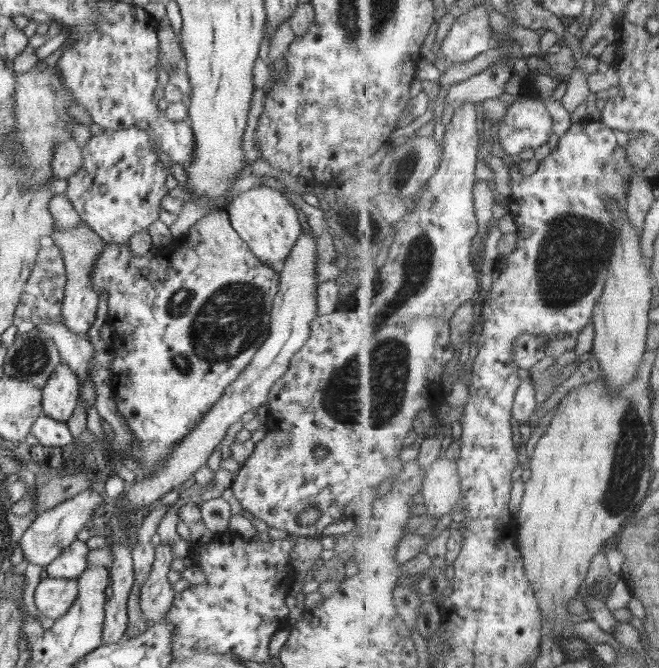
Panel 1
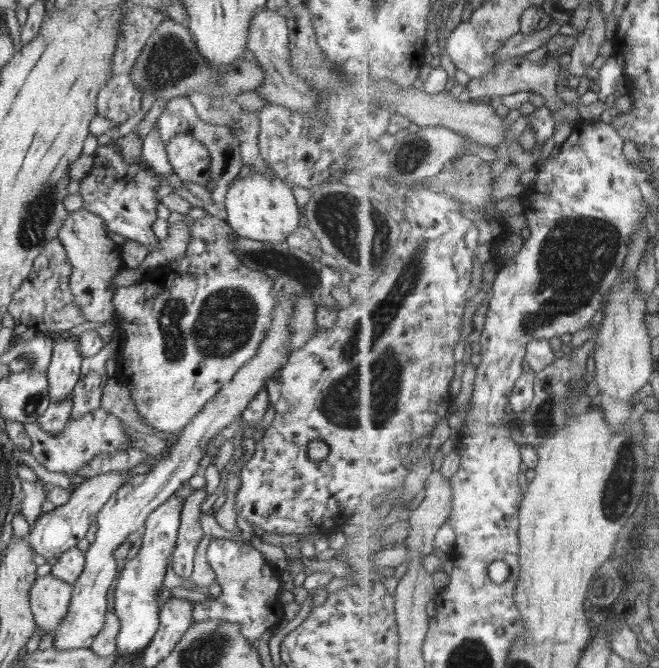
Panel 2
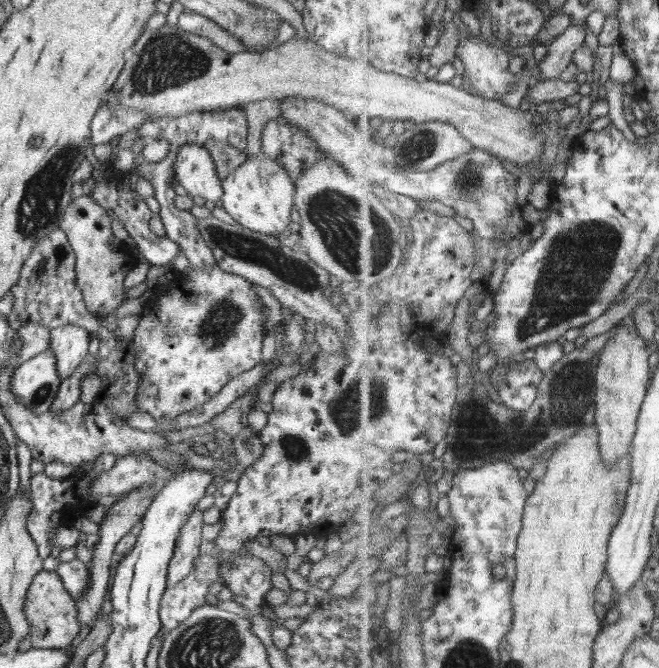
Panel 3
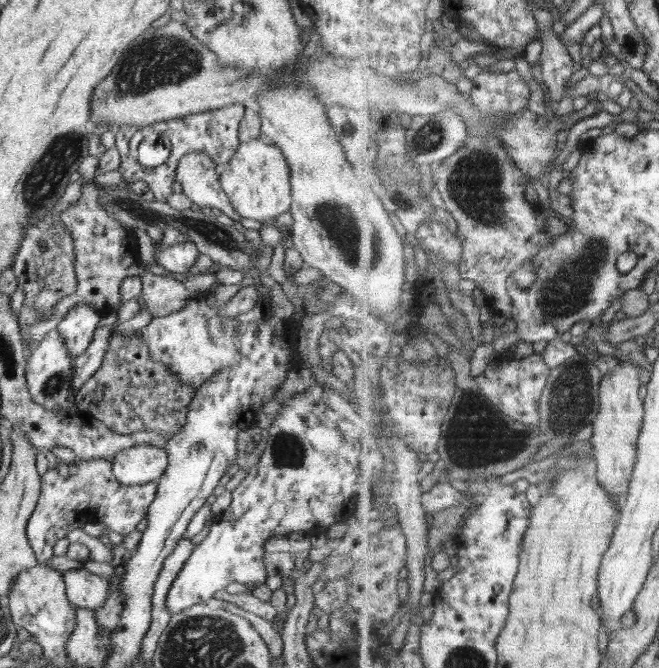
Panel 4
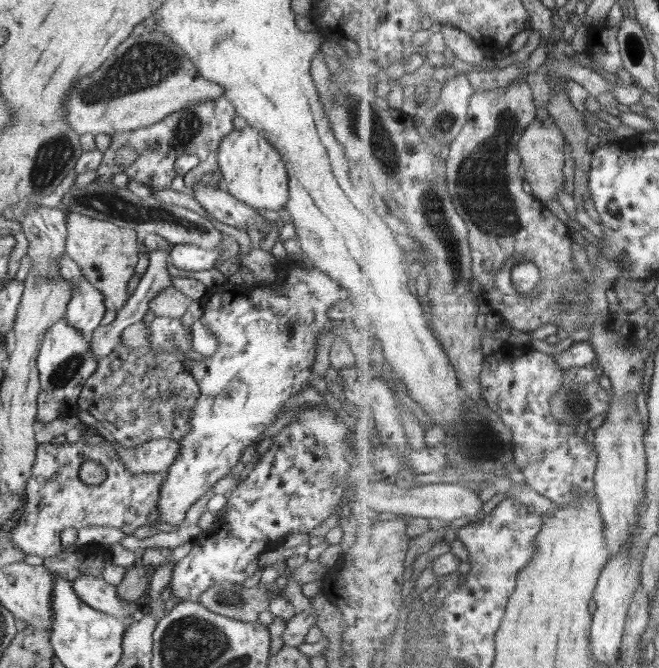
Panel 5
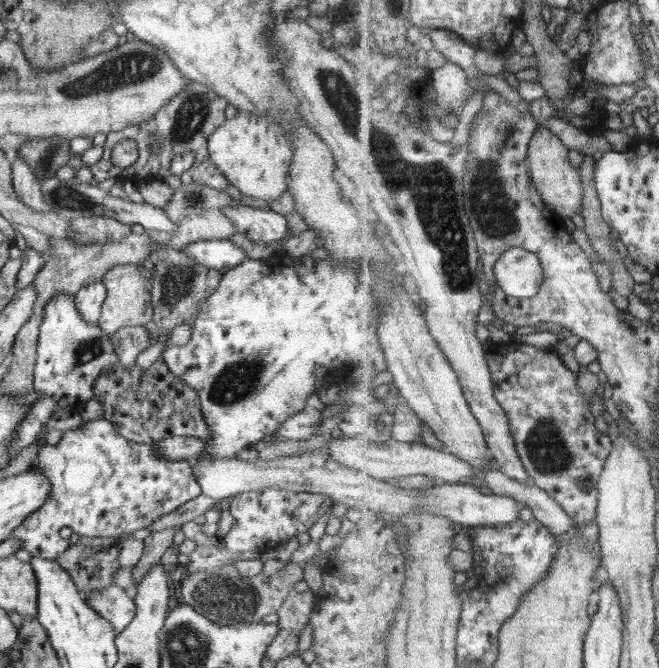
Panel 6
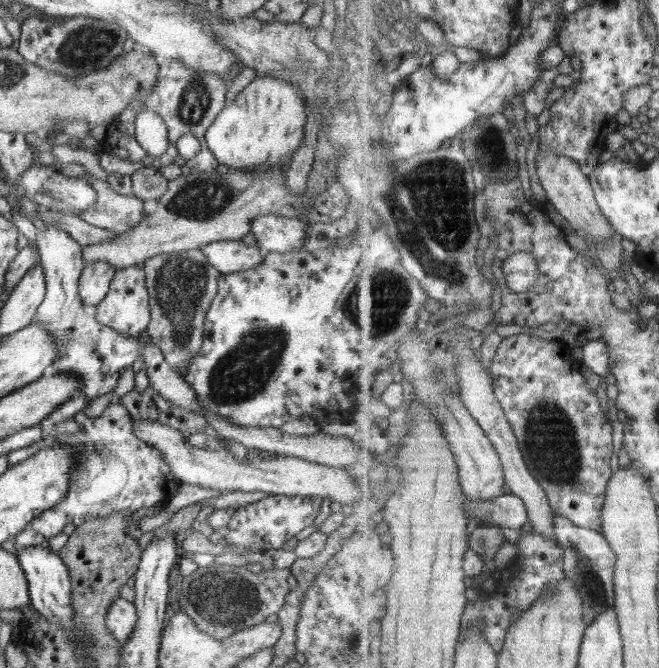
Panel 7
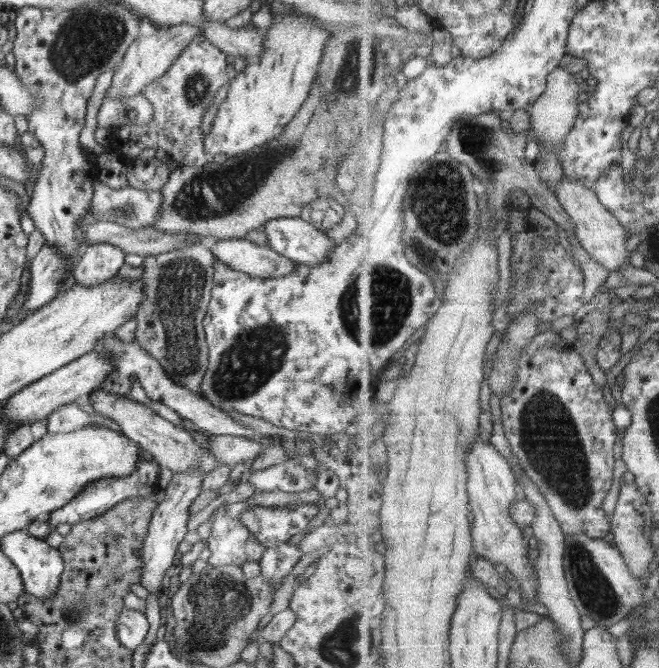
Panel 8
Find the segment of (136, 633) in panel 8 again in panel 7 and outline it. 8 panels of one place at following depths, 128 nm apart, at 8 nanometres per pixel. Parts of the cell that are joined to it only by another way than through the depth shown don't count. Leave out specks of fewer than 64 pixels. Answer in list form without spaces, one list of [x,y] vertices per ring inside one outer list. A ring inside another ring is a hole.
[[[119,597],[107,612],[107,627],[119,642],[128,640],[136,628],[138,613],[134,604]]]

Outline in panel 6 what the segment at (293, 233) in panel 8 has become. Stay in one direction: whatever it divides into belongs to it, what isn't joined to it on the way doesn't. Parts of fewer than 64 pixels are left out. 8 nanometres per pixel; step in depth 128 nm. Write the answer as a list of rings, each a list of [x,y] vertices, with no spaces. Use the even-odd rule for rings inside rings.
[[[239,203],[223,206],[223,213],[234,223],[237,232],[245,234],[253,243],[271,243],[291,236],[285,216],[272,209],[263,210]]]

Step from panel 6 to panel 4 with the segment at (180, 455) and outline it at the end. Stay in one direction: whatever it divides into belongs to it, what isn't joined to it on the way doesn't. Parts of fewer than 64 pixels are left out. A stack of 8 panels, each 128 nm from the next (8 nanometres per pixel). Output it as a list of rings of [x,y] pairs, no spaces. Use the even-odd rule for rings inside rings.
[[[138,445],[118,452],[112,462],[115,478],[130,486],[157,482],[166,471],[168,458],[164,447]]]

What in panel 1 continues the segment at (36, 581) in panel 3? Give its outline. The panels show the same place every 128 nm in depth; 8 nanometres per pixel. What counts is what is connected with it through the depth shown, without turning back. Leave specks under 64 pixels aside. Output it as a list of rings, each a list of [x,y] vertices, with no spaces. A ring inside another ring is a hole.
[[[47,577],[40,579],[34,594],[36,607],[46,618],[57,621],[76,602],[78,583],[77,578]]]

